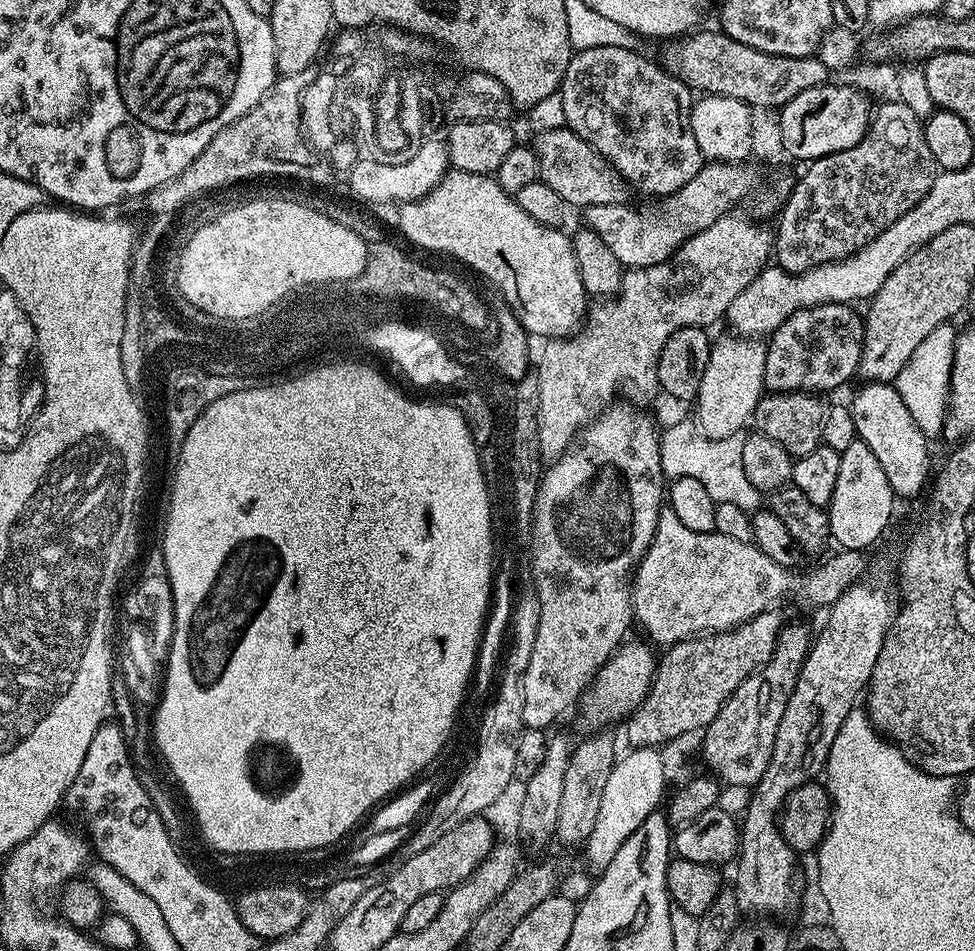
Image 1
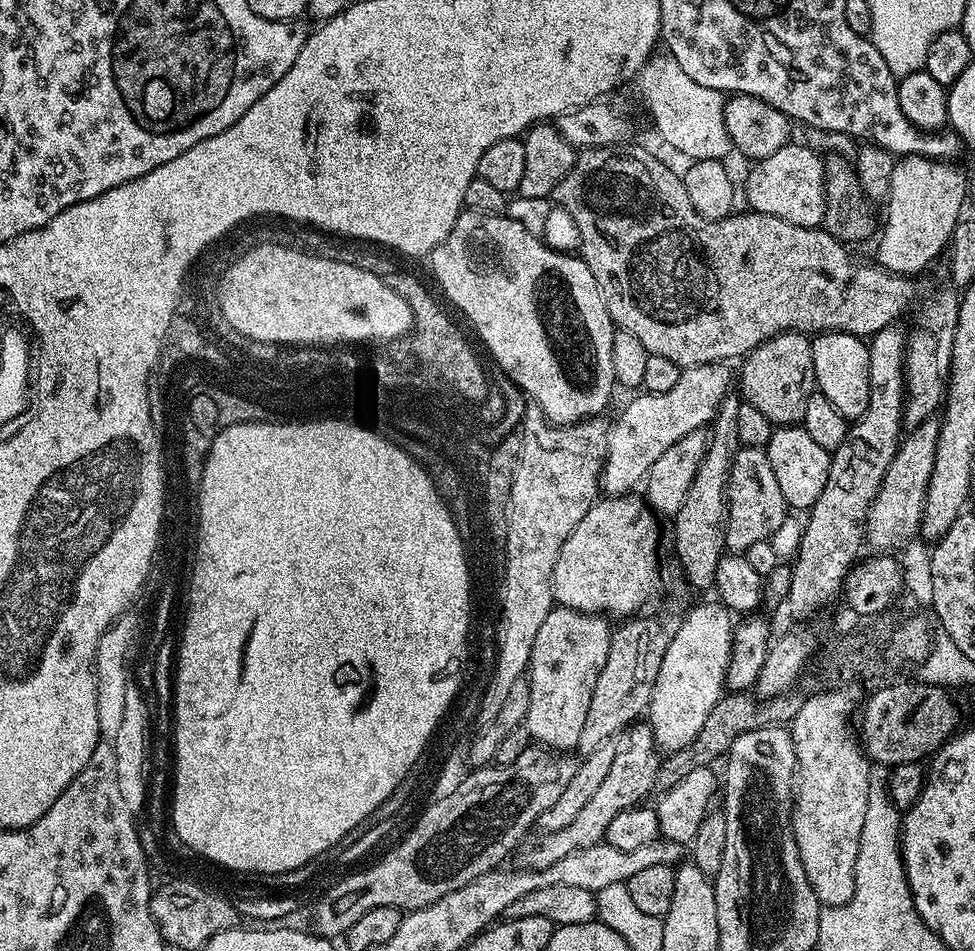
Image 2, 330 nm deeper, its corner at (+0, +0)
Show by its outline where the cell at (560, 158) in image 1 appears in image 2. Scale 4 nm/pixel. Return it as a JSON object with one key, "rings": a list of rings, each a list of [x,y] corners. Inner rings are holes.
{"rings":[[[617,146],[615,148],[586,148],[577,155],[576,165],[558,182],[554,193],[557,205],[564,207],[566,215],[572,219],[576,232],[580,235],[578,255],[590,266],[590,274],[594,274],[594,282],[598,282],[598,290],[602,290],[602,298],[606,302],[608,317],[617,329],[634,334],[642,346],[646,346],[649,356],[670,358],[680,369],[693,368],[699,364],[726,362],[730,356],[743,358],[755,350],[762,342],[780,332],[803,332],[819,334],[822,332],[849,332],[852,336],[871,338],[878,330],[889,327],[899,318],[904,307],[916,296],[916,280],[910,276],[900,276],[896,272],[887,272],[875,262],[856,265],[854,257],[848,253],[849,245],[836,236],[832,236],[823,227],[807,228],[794,226],[782,218],[774,218],[770,214],[751,210],[737,211],[721,220],[707,220],[694,210],[690,202],[690,194],[686,194],[683,175],[679,171],[667,168],[656,156],[651,156],[644,148],[633,146]]]}

